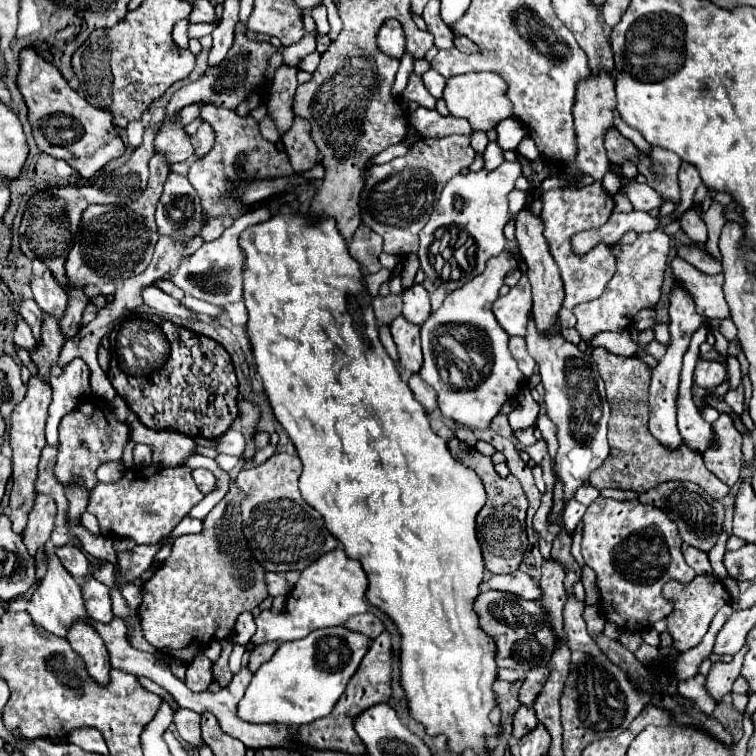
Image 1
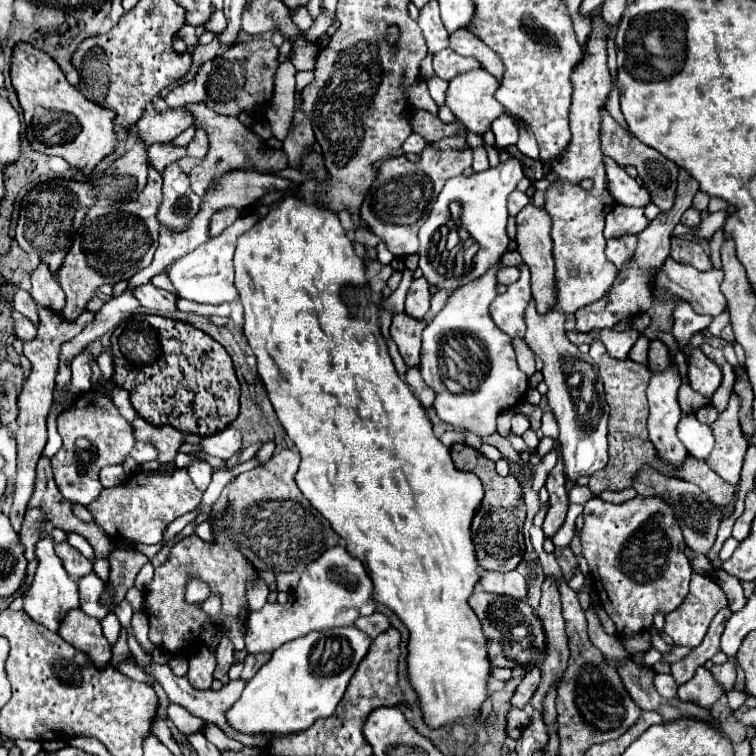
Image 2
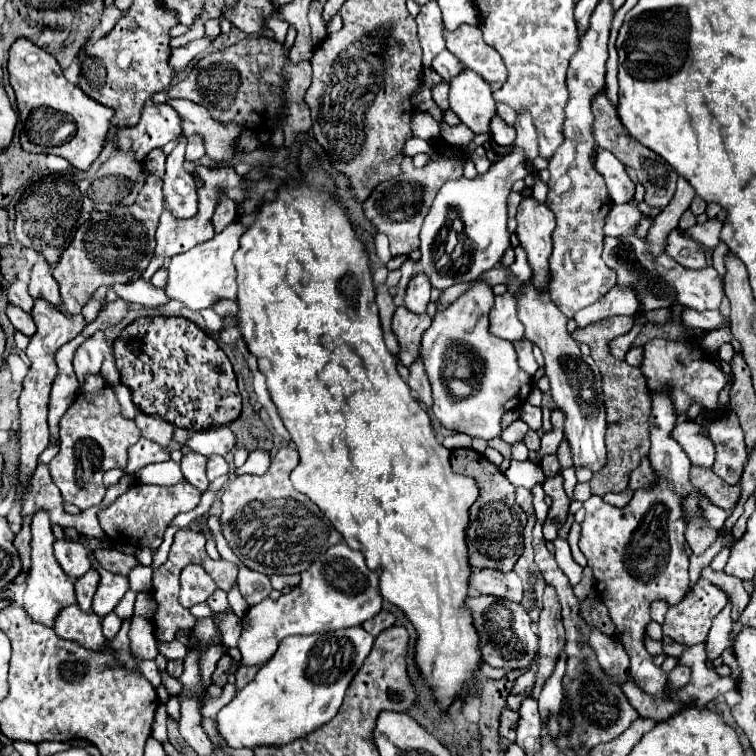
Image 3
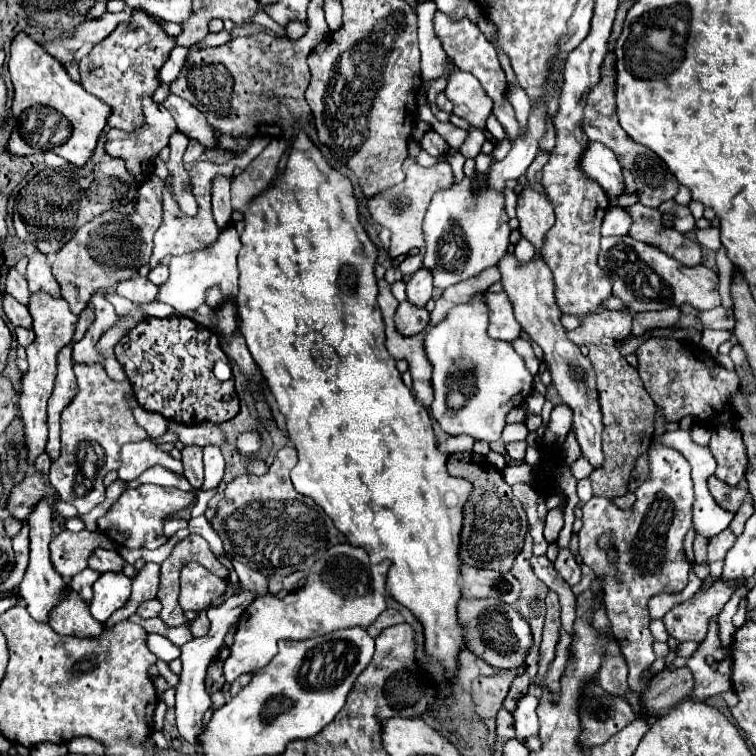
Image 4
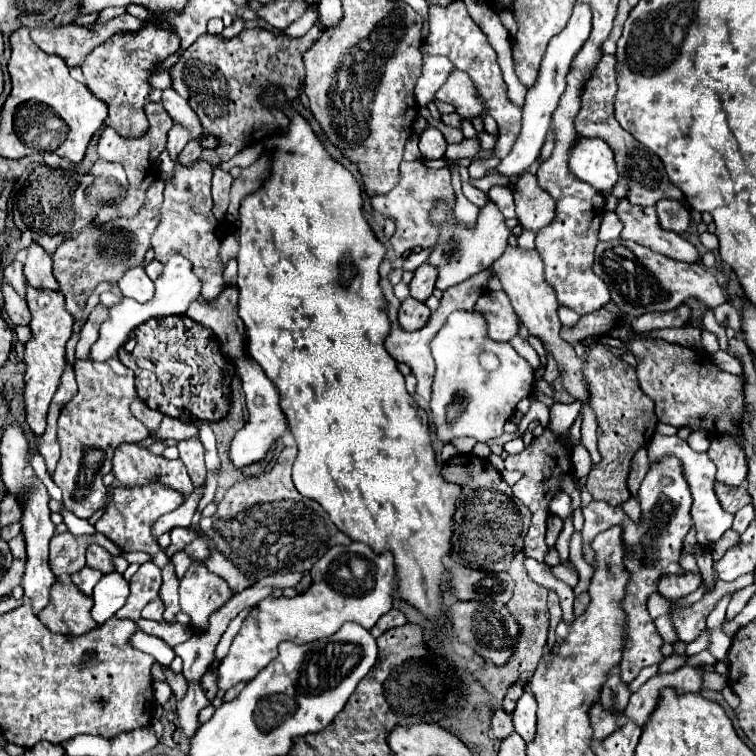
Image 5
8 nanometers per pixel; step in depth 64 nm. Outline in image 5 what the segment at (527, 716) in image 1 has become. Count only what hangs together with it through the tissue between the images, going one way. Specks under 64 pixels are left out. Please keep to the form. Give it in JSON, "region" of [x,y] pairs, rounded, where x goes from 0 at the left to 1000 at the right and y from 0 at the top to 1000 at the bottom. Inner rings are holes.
{"region":[[[656,939],[656,942],[651,944],[648,963],[651,963],[651,971],[653,971],[653,976],[659,976],[659,979],[669,976],[669,974],[672,974],[672,971],[680,966],[680,960],[677,960],[677,952],[675,952],[675,947],[672,947],[667,939]]]}

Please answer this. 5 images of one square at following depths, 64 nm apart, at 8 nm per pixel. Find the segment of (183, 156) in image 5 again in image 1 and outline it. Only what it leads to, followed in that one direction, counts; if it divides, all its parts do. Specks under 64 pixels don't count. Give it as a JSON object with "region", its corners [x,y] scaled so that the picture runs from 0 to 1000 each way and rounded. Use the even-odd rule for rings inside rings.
{"region":[[[267,164],[267,167],[262,169],[262,175],[254,180],[251,188],[254,188],[257,204],[259,204],[262,209],[272,206],[272,204],[278,201],[280,190],[283,190],[283,175],[280,175],[280,169],[278,169],[275,164]]]}

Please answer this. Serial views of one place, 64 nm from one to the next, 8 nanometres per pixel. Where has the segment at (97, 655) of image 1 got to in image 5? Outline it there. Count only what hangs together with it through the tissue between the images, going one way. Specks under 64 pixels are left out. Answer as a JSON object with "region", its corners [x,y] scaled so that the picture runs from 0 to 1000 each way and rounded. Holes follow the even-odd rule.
{"region":[[[74,767],[74,772],[66,778],[66,794],[61,804],[50,810],[50,820],[69,836],[108,841],[130,828],[122,820],[119,807],[122,807],[119,788],[103,783],[103,778],[95,770]]]}

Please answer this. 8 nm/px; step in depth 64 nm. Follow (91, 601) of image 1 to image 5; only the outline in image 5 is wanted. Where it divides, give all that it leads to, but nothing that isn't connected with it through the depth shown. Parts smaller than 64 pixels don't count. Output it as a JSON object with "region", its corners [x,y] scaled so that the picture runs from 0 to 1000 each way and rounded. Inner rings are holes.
{"region":[[[111,749],[108,754],[103,754],[103,757],[98,757],[95,762],[93,762],[93,767],[111,783],[111,786],[116,786],[116,788],[122,788],[122,778],[127,775],[127,770],[135,765],[135,757],[130,757],[130,754],[124,754],[124,751],[119,751],[119,749]]]}

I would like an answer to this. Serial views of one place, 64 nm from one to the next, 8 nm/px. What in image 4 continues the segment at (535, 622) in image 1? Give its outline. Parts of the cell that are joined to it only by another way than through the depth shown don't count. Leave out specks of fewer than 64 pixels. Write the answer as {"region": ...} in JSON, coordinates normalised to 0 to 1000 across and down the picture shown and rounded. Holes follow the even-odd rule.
{"region":[[[611,791],[606,796],[606,823],[614,831],[614,852],[619,860],[624,860],[632,870],[646,876],[653,884],[683,884],[690,878],[701,852],[701,828],[690,815],[685,815],[685,807],[659,791],[638,791],[638,794],[622,794]]]}

